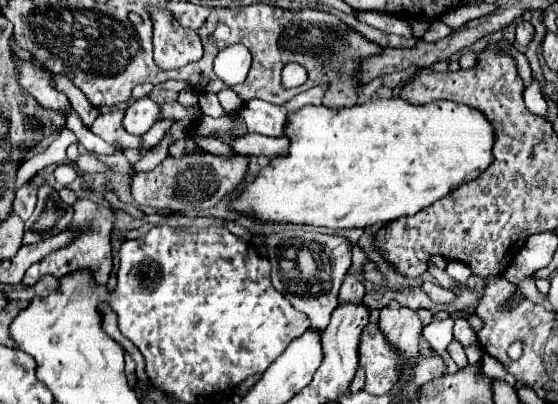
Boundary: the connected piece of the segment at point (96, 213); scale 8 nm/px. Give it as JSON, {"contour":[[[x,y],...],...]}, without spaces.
{"contour":[[[79,199],[75,205],[73,205],[74,216],[67,229],[73,229],[79,232],[79,237],[67,245],[65,249],[57,249],[53,253],[49,253],[43,261],[37,261],[23,277],[23,283],[25,285],[33,285],[41,275],[45,273],[53,273],[55,277],[61,277],[65,273],[71,273],[71,271],[77,271],[77,269],[83,269],[83,267],[89,267],[93,269],[95,277],[97,277],[97,283],[107,283],[109,279],[109,273],[111,273],[111,267],[113,267],[113,255],[111,255],[111,231],[115,227],[115,221],[117,221],[117,213],[109,207],[103,207],[103,205],[97,205],[89,199]]]}

